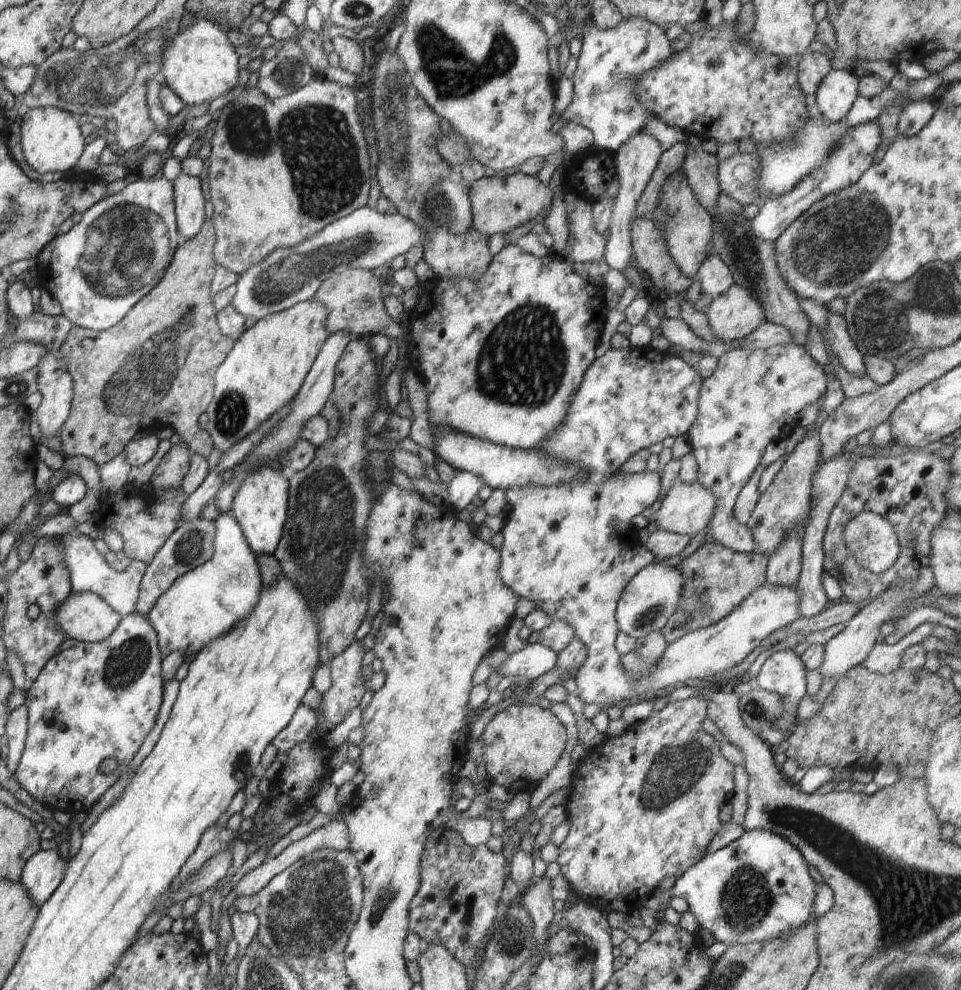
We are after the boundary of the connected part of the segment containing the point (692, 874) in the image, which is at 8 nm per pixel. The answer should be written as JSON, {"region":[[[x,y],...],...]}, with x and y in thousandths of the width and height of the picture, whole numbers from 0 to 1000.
{"region":[[[790,837],[776,839],[774,844],[754,857],[735,863],[706,886],[699,897],[689,901],[684,896],[670,917],[678,922],[691,920],[701,906],[714,909],[716,921],[726,930],[727,938],[737,939],[746,949],[746,956],[755,954],[762,957],[814,947],[816,943],[839,935],[847,925],[849,892],[843,886],[842,875],[830,857],[803,840]]]}

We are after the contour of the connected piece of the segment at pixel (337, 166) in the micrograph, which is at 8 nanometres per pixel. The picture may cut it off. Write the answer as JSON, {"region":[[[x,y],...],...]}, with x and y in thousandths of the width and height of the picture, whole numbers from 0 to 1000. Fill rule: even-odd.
{"region":[[[328,76],[318,87],[308,91],[305,95],[300,95],[293,99],[285,100],[277,98],[266,89],[260,91],[252,91],[237,107],[233,107],[224,117],[225,129],[223,136],[220,138],[219,147],[221,147],[221,156],[219,156],[216,166],[216,178],[219,180],[219,197],[221,206],[223,207],[223,218],[220,224],[223,228],[224,246],[222,251],[222,261],[225,268],[243,275],[246,279],[252,279],[260,269],[268,267],[277,263],[279,257],[283,257],[289,251],[304,251],[314,246],[320,240],[325,240],[327,236],[335,234],[335,230],[343,227],[345,224],[352,223],[373,210],[382,208],[384,201],[384,193],[386,190],[385,177],[385,160],[383,160],[383,149],[377,127],[375,127],[374,117],[370,114],[373,109],[371,99],[364,88],[358,88],[350,83],[345,83]]]}

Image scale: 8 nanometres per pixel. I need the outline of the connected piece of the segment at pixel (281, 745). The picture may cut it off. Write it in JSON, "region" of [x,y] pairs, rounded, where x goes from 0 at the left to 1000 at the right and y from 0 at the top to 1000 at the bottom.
{"region":[[[314,711],[304,723],[302,731],[283,747],[283,752],[289,759],[300,761],[308,752],[318,748],[330,731],[330,719]]]}

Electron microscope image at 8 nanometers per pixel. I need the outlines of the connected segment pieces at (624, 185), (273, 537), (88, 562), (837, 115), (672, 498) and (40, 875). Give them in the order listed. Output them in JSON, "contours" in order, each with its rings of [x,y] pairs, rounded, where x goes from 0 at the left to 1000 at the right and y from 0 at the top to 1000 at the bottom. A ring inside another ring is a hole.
{"contours":[[[[668,132],[662,133],[660,137],[656,137],[639,155],[642,176],[645,178],[645,190],[643,190],[643,196],[638,202],[635,230],[631,236],[630,262],[635,272],[648,276],[653,269],[661,268],[660,255],[657,248],[656,228],[658,228],[658,222],[661,220],[662,204],[664,204],[664,200],[668,198],[670,190],[676,184],[676,180],[681,172],[683,172],[690,154],[687,145],[685,145],[685,141]]],[[[282,471],[264,475],[250,489],[241,507],[240,517],[265,561],[284,561],[287,557],[300,521],[300,503],[300,485],[290,475],[283,475]]],[[[72,537],[57,542],[65,552],[65,570],[71,576],[73,582],[73,594],[75,600],[96,598],[106,604],[122,620],[135,621],[142,617],[146,590],[150,583],[153,571],[145,566],[136,567],[133,576],[119,577],[98,551],[98,545],[83,537]]],[[[866,70],[849,93],[849,107],[864,123],[873,123],[894,97],[894,79],[882,71]]],[[[704,487],[697,493],[680,524],[687,535],[722,542],[741,525],[745,503],[728,487]]],[[[42,858],[28,869],[22,885],[23,897],[31,903],[31,909],[42,918],[56,899],[65,893],[69,869],[66,869],[59,859]]]]}

